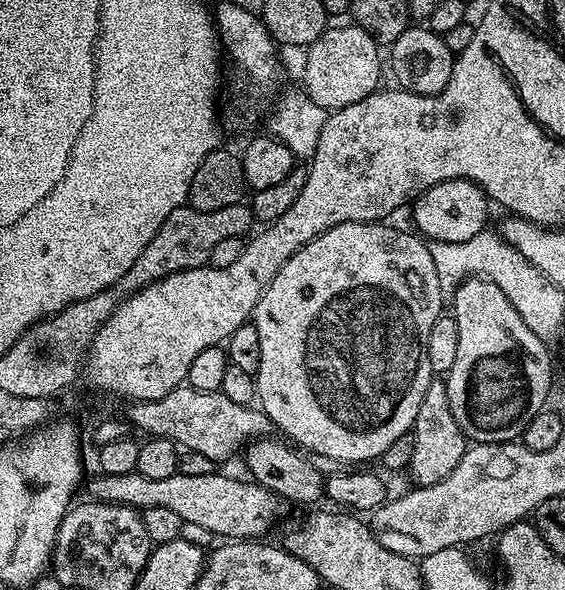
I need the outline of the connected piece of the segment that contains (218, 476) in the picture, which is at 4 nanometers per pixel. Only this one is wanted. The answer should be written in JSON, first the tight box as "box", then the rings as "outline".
{"box":[88,471,279,539],"outline":[[[178,471],[171,479],[147,479],[142,473],[127,475],[97,475],[89,485],[88,496],[94,501],[116,505],[130,505],[144,511],[151,507],[167,507],[179,514],[186,526],[198,525],[209,533],[218,533],[221,539],[257,539],[273,525],[277,517],[279,497],[253,479],[240,481],[224,477],[221,471],[211,475],[183,475]]]}

